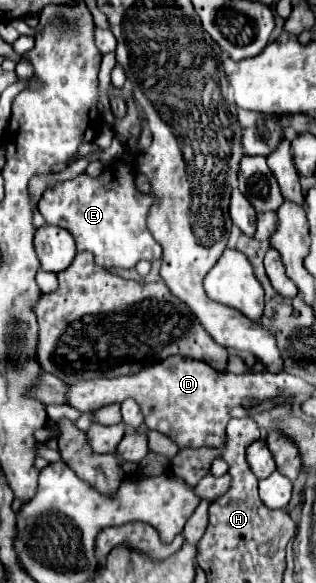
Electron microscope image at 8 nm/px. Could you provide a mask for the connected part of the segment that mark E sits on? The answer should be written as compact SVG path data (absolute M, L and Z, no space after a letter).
M116 160L108 166L104 166L104 170L98 178L92 178L86 172L82 172L74 180L66 180L68 184L58 184L52 188L52 192L46 192L40 200L40 212L46 220L46 224L60 226L60 228L68 230L76 240L78 252L90 252L94 256L94 262L100 268L106 268L106 270L134 268L140 260L154 262L162 256L162 248L150 236L150 230L146 226L146 216L148 216L148 210L152 204L152 196L138 192L136 184L134 184L134 176L136 176L134 164L128 164L124 160Z

